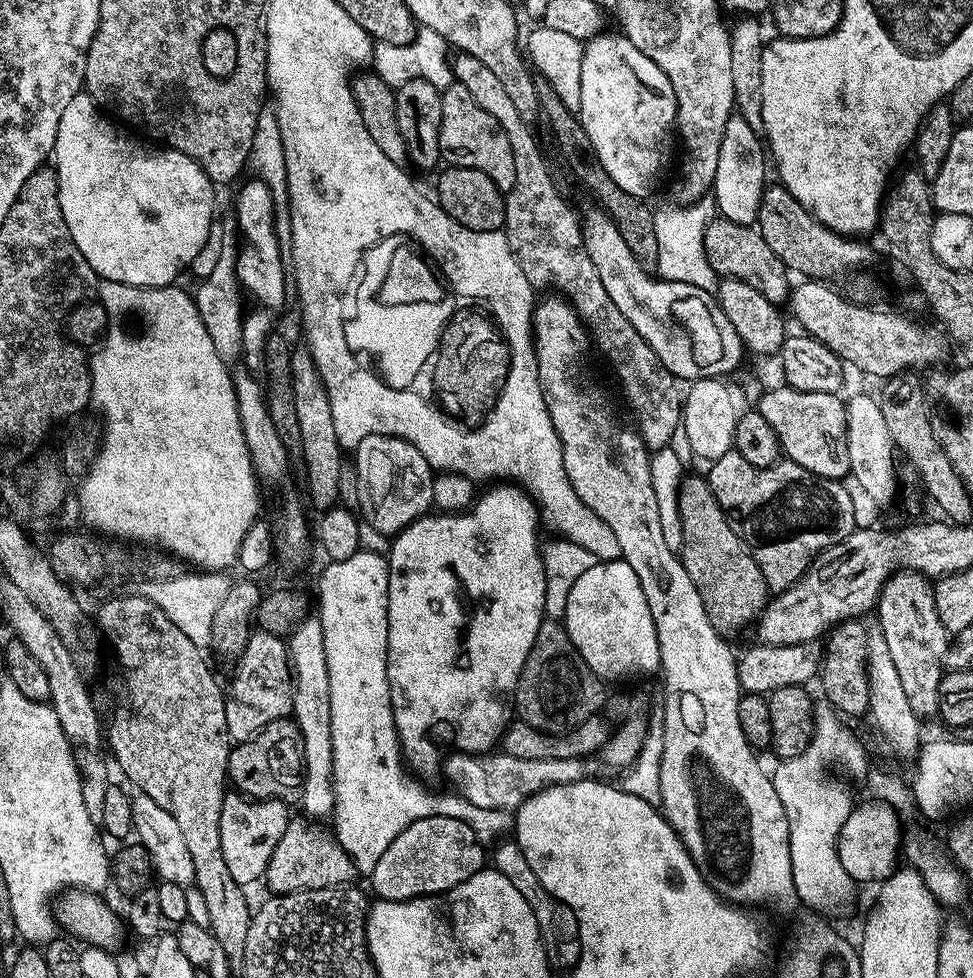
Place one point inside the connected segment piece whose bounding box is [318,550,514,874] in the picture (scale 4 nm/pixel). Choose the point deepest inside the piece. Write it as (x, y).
(376, 798)

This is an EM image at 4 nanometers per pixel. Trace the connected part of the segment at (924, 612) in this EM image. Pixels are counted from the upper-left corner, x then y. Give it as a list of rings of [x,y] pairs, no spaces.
[[[895,572],[882,586],[874,616],[880,619],[879,635],[884,637],[890,658],[898,670],[898,678],[910,701],[914,714],[935,717],[940,710],[940,677],[945,671],[944,655],[948,652],[950,634],[938,618],[929,577],[919,572]]]

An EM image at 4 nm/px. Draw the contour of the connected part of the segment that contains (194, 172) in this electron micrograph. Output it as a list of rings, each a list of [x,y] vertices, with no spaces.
[[[84,90],[74,94],[66,110],[62,110],[62,122],[58,122],[54,149],[62,218],[66,218],[74,246],[82,250],[82,258],[90,262],[100,280],[113,280],[143,288],[167,288],[183,268],[185,271],[194,258],[198,258],[198,250],[202,250],[210,234],[210,226],[214,222],[214,185],[194,158],[167,146],[143,148],[138,141],[131,140],[115,126]]]

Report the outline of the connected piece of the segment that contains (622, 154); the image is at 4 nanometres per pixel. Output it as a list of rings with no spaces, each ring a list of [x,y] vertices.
[[[598,34],[584,44],[578,119],[606,174],[626,194],[648,198],[672,160],[676,132],[674,86],[670,86],[670,78],[634,42],[622,34],[604,35]]]

